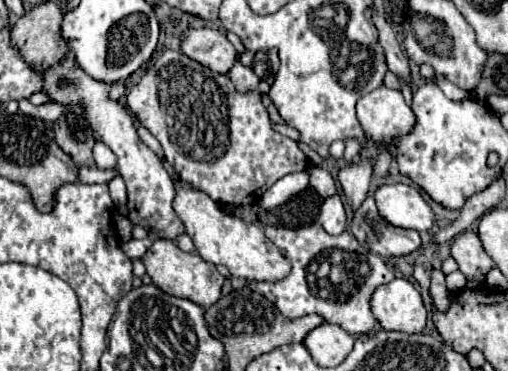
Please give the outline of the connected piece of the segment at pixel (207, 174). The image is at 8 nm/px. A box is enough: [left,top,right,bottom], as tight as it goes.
[126,51,308,207]

